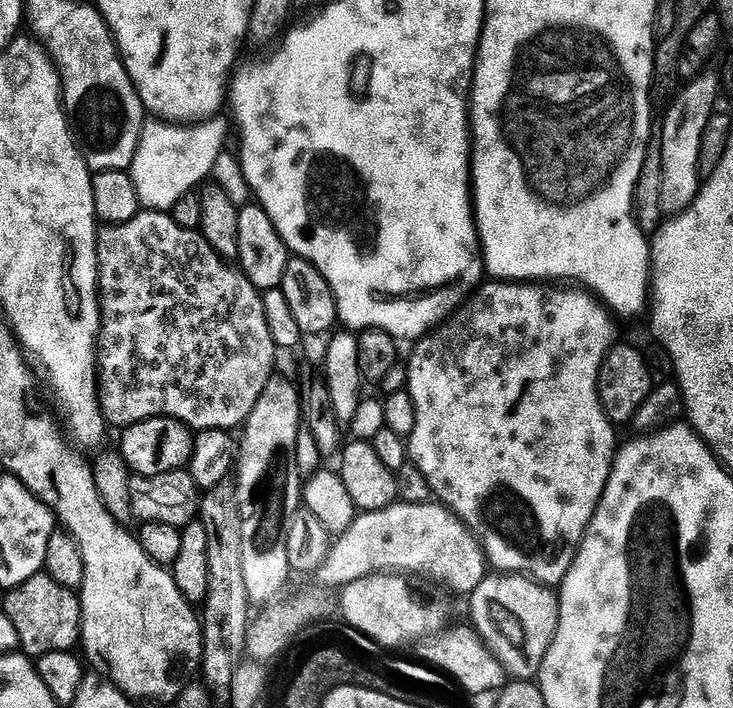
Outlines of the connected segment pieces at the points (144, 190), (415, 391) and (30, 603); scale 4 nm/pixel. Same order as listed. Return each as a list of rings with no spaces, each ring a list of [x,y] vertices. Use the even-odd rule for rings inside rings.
[[[217,114],[191,124],[165,122],[159,118],[145,123],[130,169],[138,198],[145,209],[171,213],[178,198],[197,189],[202,180],[207,178],[204,180],[207,181],[213,175],[215,163],[226,151],[224,143],[228,140],[228,124],[222,117]]]
[[[484,282],[445,323],[439,325],[431,334],[415,341],[413,348],[416,349],[413,350],[412,357],[406,360],[406,391],[410,398],[414,398],[416,415],[412,435],[406,440],[411,463],[416,464],[418,470],[422,470],[422,478],[430,482],[433,497],[439,503],[447,505],[447,508],[480,540],[489,561],[500,560],[496,552],[504,552],[504,548],[525,548],[527,551],[530,548],[542,548],[544,572],[540,572],[540,576],[544,576],[544,584],[549,586],[564,583],[564,575],[570,570],[572,560],[556,559],[563,548],[571,549],[583,540],[584,533],[588,531],[588,523],[592,521],[608,485],[612,461],[615,460],[618,451],[617,429],[602,410],[598,394],[600,367],[617,339],[612,319],[613,313],[593,293],[576,286],[549,286],[544,282]]]
[[[39,574],[11,589],[2,610],[18,629],[23,655],[39,658],[51,652],[70,652],[81,643],[80,598],[73,589],[54,582],[47,574]]]

